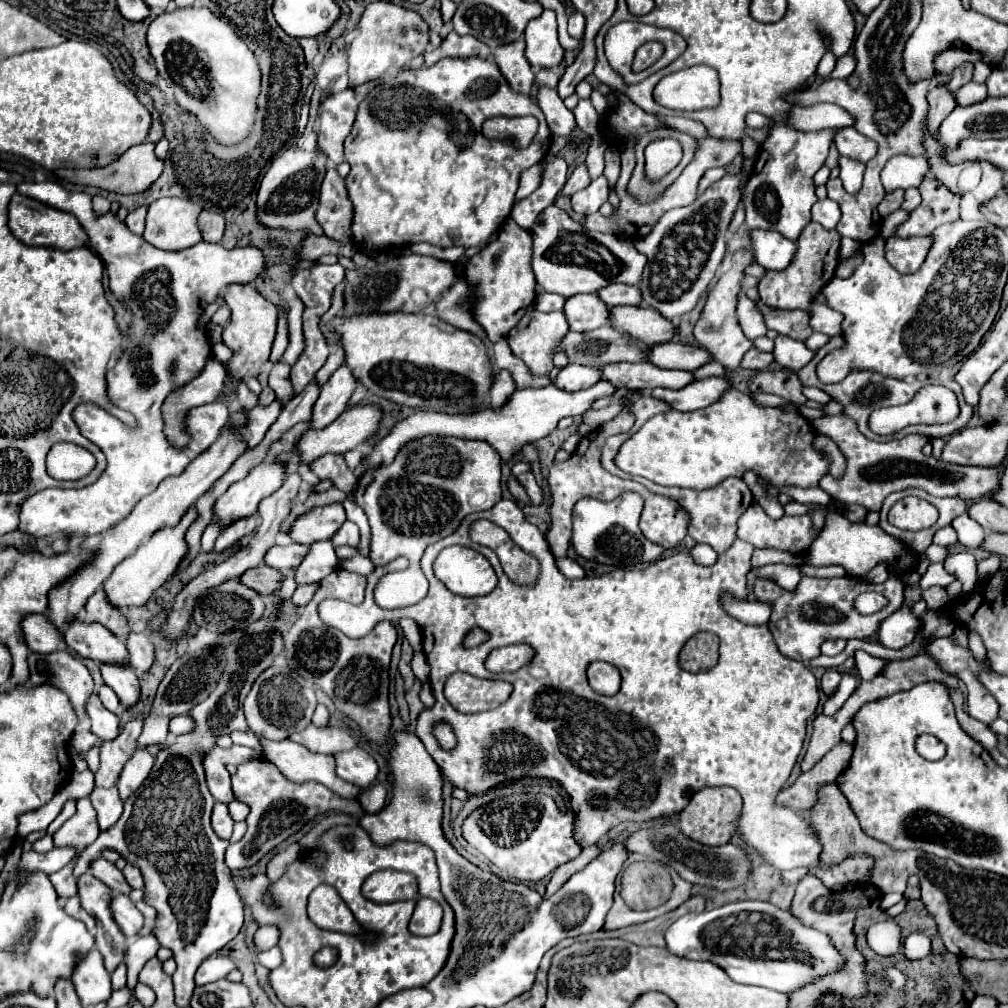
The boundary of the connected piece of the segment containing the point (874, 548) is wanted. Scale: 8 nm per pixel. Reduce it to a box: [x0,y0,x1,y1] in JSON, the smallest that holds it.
[804,506,916,578]

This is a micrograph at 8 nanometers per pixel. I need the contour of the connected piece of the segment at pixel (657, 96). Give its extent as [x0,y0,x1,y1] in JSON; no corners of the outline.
[654,66,720,110]

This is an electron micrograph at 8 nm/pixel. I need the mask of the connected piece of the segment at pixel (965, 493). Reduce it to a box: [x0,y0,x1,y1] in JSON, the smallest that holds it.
[812,414,1000,510]

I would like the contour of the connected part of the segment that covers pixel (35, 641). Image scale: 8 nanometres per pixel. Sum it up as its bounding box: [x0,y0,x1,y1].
[20,614,66,654]

